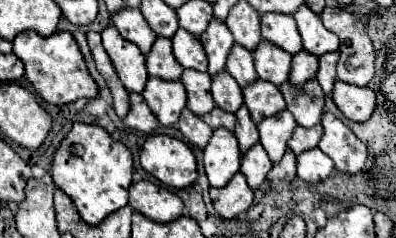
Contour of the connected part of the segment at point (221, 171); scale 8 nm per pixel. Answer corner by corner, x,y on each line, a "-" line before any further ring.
216,129
204,149
204,167
212,187
224,187
240,169
238,141
234,133

